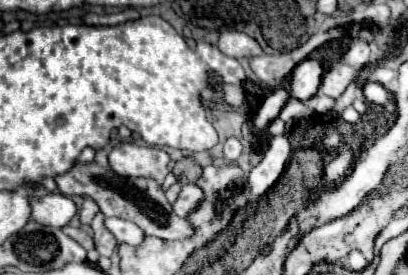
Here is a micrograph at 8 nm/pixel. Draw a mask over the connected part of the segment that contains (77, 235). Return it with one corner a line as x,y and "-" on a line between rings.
66,225
64,227
64,233
66,235
70,235
74,241
78,241
84,249
94,249
94,241
92,241
92,237
84,231
84,229
80,229
80,227
70,227
70,225

